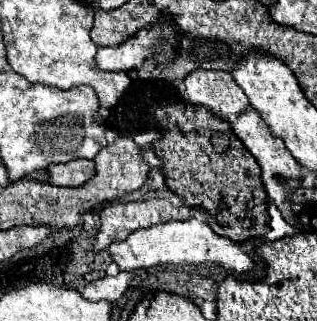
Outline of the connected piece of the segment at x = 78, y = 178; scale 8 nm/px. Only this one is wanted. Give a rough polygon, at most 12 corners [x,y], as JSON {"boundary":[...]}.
{"boundary":[[93,160],[53,164],[49,182],[83,186],[95,174]]}

